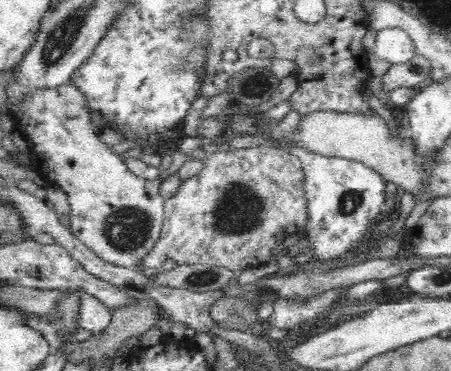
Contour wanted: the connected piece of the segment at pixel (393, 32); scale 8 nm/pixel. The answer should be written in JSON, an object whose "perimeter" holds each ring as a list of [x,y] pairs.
{"perimeter":[[[388,27],[378,30],[371,57],[378,57],[392,65],[414,61],[417,56],[415,43],[406,30]]]}

